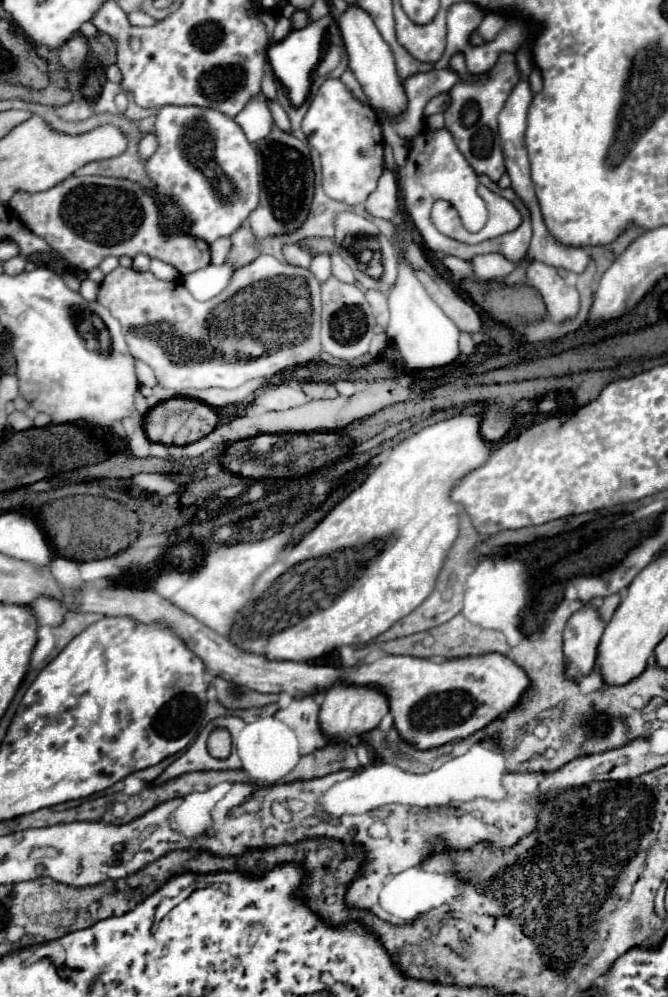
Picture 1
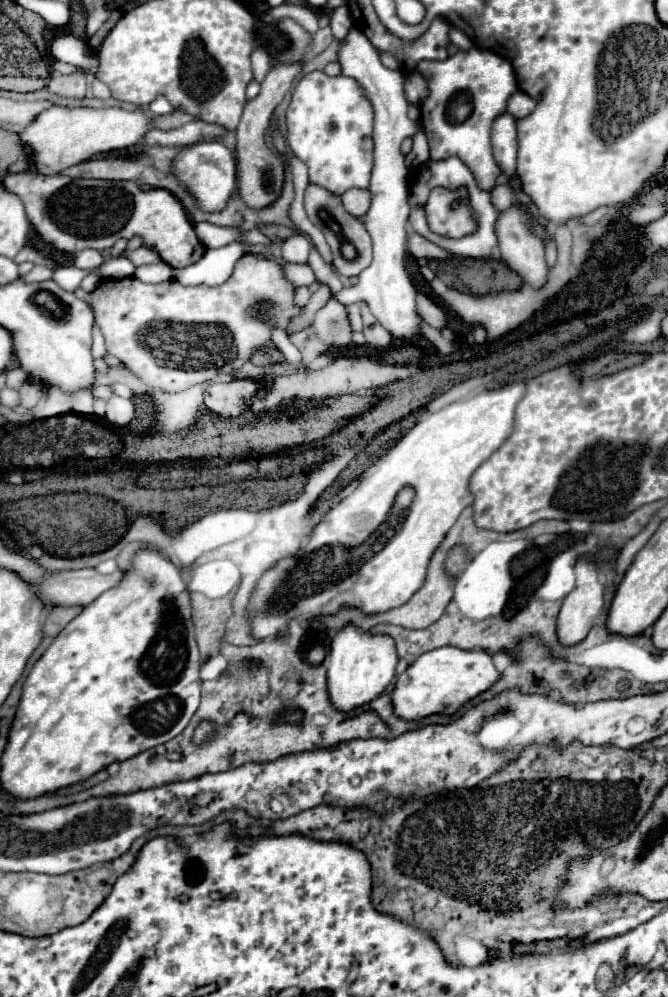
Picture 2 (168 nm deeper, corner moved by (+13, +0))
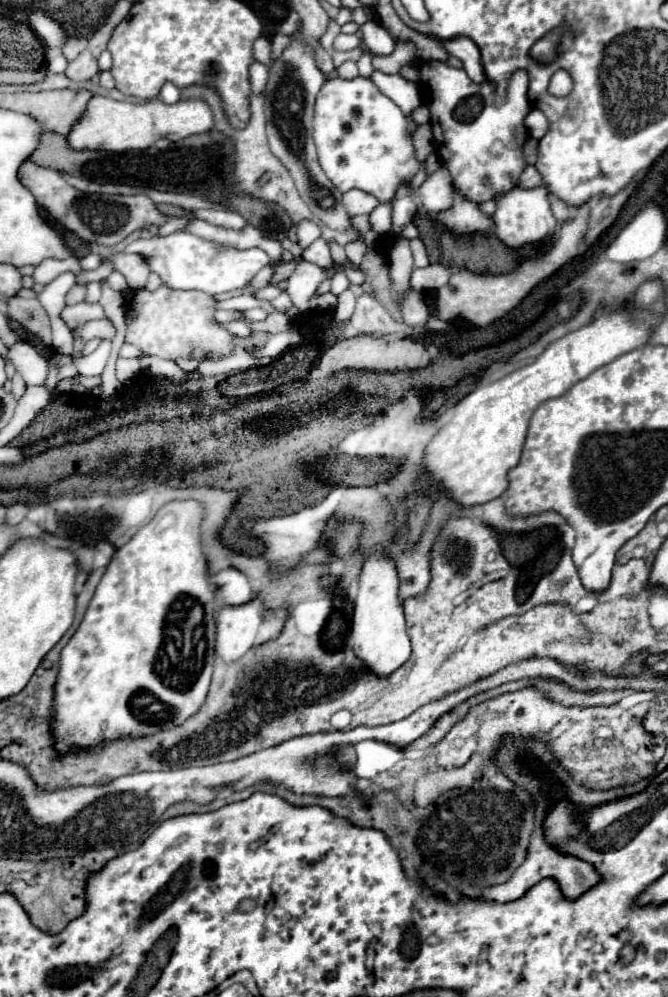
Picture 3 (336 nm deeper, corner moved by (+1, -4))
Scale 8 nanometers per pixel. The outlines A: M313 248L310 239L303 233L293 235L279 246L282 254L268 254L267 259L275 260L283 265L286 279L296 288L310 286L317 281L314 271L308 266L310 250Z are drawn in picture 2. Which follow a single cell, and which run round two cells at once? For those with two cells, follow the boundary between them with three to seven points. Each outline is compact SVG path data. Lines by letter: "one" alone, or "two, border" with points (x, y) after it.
A: two, border (278, 256), (288, 262), (307, 264)

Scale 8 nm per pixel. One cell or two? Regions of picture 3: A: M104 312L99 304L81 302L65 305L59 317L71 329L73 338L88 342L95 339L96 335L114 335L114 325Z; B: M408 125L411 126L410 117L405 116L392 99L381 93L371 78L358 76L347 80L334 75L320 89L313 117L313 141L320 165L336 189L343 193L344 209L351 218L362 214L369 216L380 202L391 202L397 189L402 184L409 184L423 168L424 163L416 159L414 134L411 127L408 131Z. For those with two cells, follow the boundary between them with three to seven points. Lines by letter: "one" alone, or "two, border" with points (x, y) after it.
A: two, border (105, 317), (86, 321), (73, 332)
B: two, border (343, 193), (350, 188), (359, 188), (369, 192), (381, 201)

